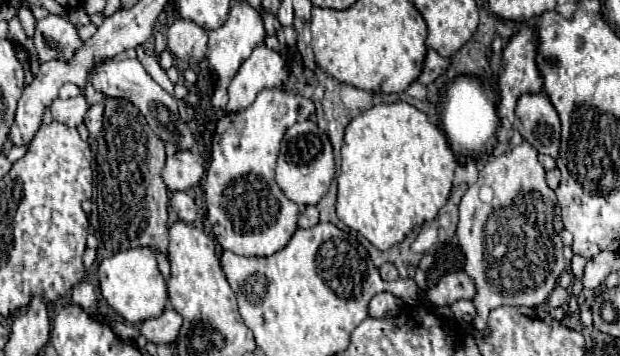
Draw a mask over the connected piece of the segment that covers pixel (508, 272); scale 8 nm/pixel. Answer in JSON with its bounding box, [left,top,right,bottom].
[459,142,565,336]

